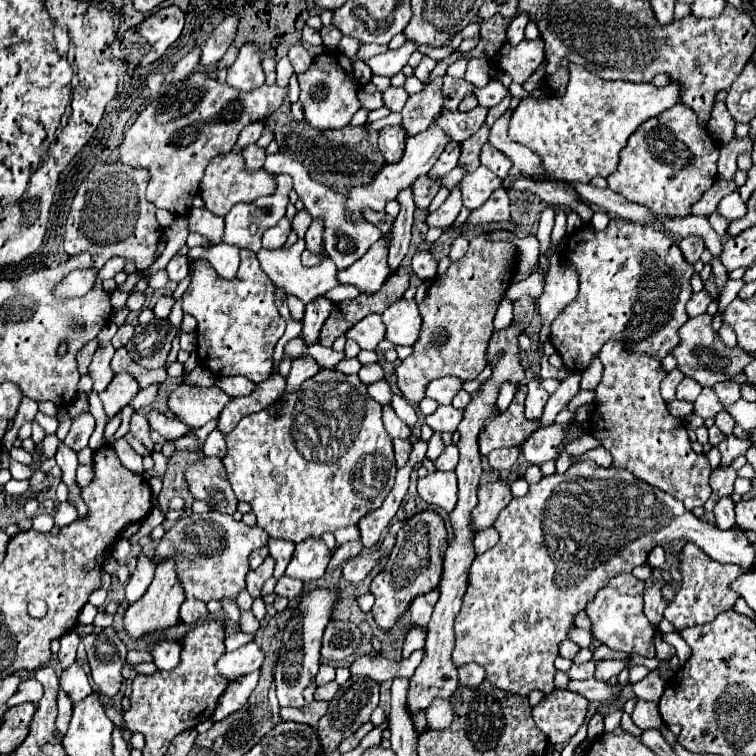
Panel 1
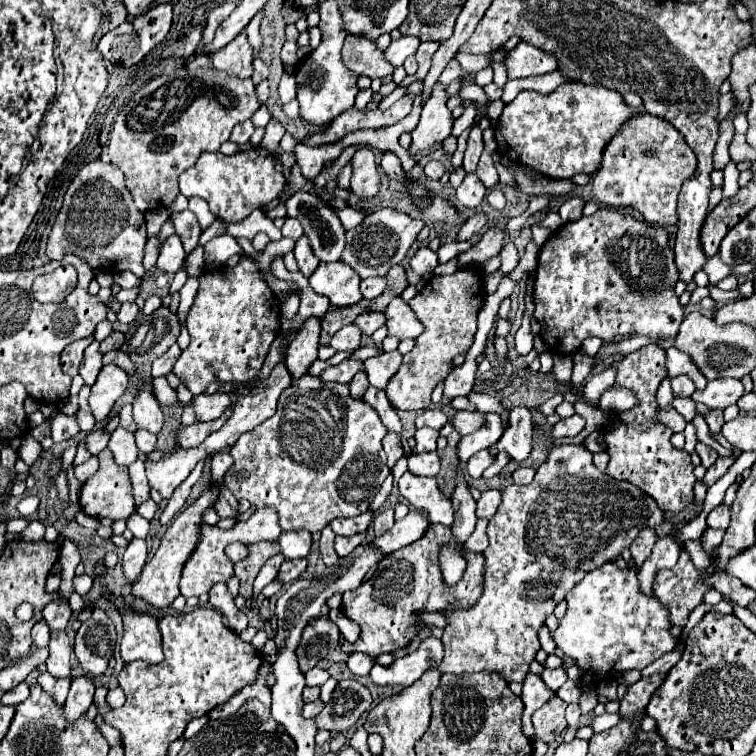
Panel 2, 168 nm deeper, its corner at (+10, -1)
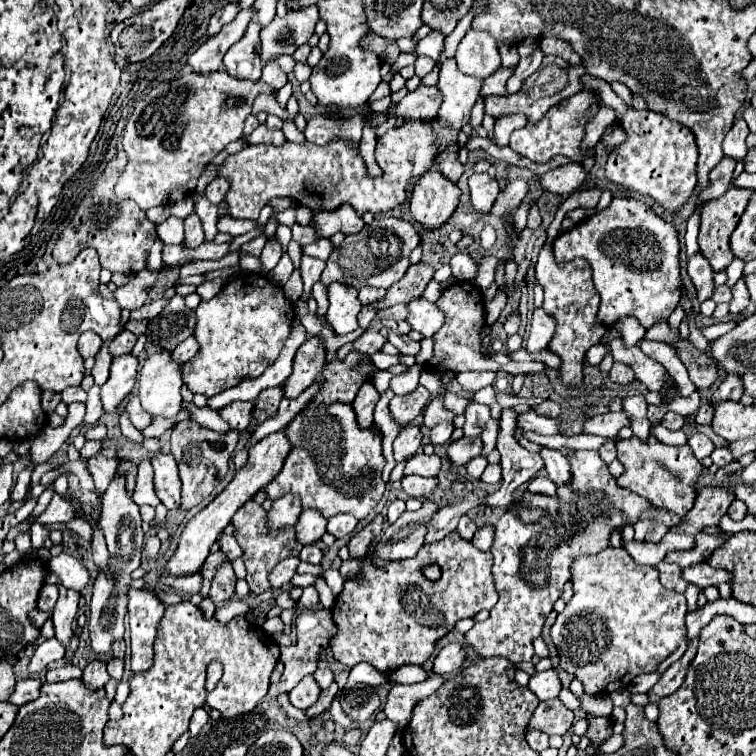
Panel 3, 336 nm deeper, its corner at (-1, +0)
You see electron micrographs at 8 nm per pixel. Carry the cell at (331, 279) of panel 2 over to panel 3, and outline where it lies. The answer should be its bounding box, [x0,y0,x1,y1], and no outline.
[326,283,362,335]

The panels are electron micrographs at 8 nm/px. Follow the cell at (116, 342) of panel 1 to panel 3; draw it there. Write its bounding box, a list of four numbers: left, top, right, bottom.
[110,331,136,357]

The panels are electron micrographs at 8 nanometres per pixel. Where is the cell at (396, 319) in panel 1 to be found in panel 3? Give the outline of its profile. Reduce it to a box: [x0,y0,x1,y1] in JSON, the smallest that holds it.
[406,297,444,337]

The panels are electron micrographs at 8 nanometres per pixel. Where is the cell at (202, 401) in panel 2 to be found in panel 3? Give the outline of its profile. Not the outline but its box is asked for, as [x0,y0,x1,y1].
[220,401,254,431]

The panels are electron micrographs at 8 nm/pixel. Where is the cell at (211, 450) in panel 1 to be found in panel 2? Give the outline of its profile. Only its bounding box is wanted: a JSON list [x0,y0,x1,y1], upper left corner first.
[211,452,233,480]

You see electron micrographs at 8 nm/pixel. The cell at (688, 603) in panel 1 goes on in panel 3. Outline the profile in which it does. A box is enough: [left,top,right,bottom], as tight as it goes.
[656,563,688,593]

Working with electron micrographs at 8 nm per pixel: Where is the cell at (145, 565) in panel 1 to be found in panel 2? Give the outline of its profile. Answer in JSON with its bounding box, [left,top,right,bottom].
[121,538,147,584]

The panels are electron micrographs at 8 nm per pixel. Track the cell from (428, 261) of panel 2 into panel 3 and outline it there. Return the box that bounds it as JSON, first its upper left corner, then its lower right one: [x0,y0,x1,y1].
[450,251,476,281]

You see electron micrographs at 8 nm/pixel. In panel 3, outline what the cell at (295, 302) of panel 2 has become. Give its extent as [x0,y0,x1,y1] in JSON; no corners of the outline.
[300,257,326,302]

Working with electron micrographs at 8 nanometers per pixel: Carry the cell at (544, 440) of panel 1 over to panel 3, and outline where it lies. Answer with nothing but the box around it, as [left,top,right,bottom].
[584,411,630,437]

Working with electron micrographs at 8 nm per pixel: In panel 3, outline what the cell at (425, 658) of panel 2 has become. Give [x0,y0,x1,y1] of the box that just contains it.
[434,643,466,675]

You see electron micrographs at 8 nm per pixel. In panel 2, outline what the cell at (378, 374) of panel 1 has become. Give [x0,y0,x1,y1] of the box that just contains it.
[349,372,369,398]

